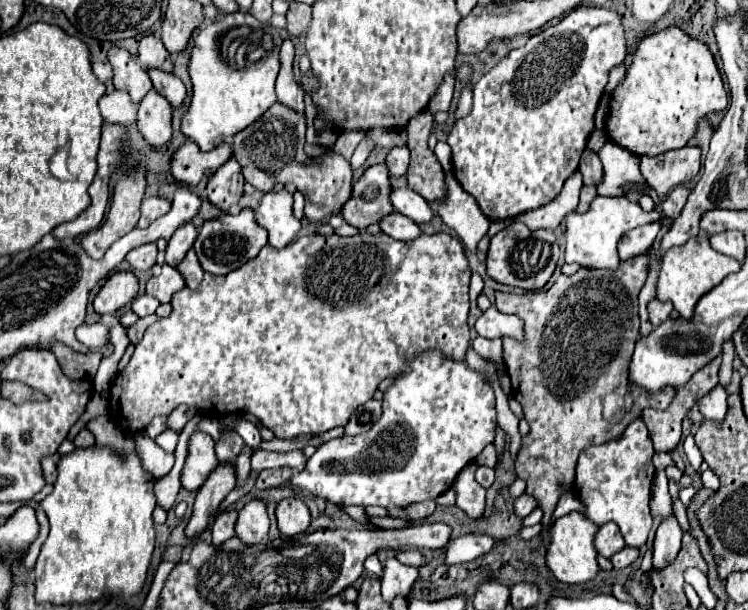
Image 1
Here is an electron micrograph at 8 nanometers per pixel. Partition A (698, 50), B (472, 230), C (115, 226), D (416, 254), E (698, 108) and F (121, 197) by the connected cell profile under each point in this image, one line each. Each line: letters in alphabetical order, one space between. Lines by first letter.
A E
B
C F
D

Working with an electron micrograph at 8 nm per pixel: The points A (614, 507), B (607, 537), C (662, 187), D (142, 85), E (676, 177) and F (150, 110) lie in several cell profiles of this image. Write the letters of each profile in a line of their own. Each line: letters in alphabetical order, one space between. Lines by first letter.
A
B
C E
D
F

